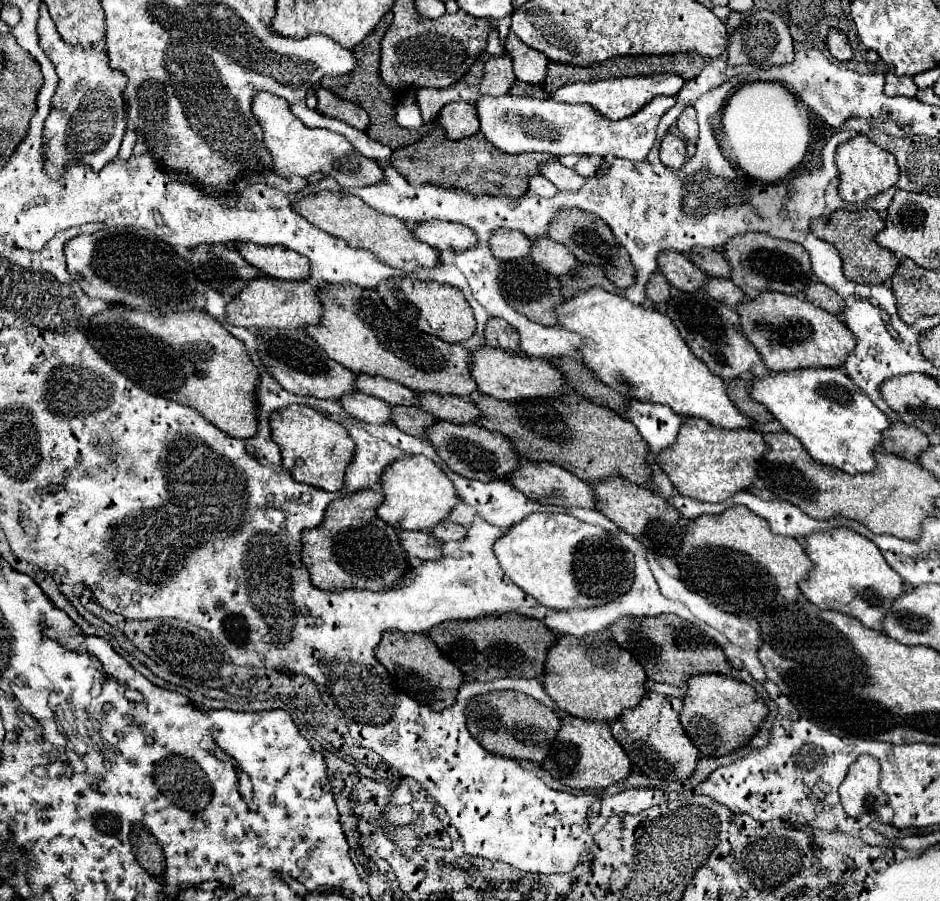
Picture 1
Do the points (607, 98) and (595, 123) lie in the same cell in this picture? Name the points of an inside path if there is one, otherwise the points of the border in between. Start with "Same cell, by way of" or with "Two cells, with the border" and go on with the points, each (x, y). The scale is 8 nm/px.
Two cells, with the border (574, 104), (589, 105), (592, 109), (598, 111), (600, 115), (604, 115), (605, 118), (612, 121), (619, 121), (629, 117)

